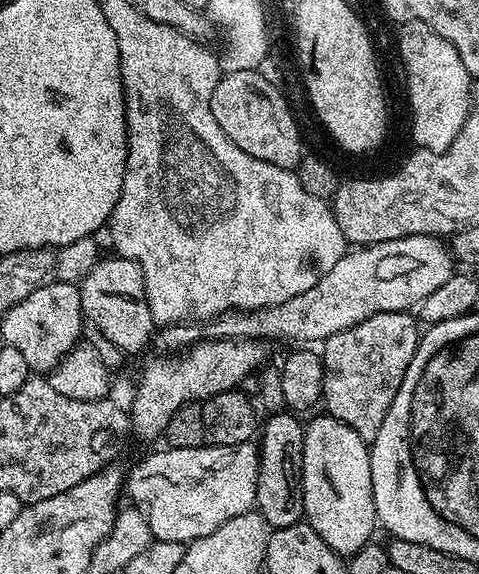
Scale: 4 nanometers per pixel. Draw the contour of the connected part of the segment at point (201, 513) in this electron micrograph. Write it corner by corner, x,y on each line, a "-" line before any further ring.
205,443
199,448
170,448
152,452
127,477
126,492
132,495
131,503
146,509
153,537
166,542
189,545
192,541
218,530
222,522
230,522
243,512
253,511
256,503
256,483
260,469
260,449
255,443
222,446

